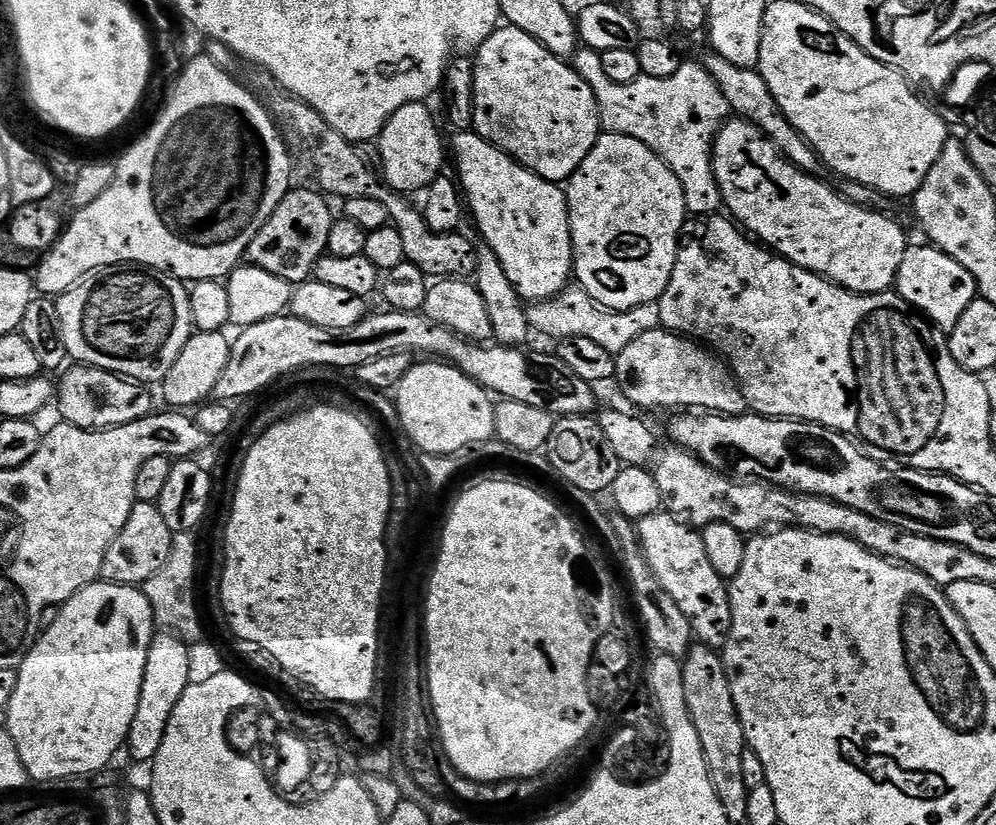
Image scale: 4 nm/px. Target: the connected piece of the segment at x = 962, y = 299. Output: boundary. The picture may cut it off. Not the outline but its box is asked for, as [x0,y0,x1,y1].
[894,246,977,334]

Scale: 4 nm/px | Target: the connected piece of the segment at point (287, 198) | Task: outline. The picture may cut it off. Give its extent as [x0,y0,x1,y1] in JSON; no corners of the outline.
[246,187,334,286]

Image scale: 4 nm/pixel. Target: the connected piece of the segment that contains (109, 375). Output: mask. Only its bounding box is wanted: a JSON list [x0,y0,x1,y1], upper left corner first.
[58,364,153,432]

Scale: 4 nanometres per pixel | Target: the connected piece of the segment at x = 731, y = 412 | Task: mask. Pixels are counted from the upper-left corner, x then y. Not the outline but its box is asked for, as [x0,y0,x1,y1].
[614,327,746,416]

